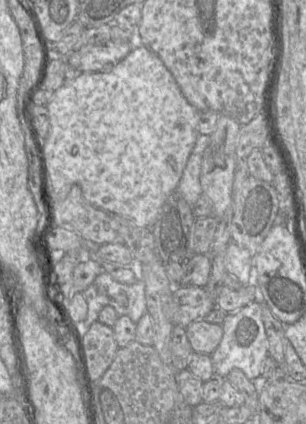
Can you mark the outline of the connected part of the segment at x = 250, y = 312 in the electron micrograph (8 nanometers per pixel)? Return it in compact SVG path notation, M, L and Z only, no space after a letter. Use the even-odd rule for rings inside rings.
M251 302L250 304L227 313L222 323L223 336L216 350L210 355L215 377L226 379L233 369L241 370L248 379L260 384L262 379L262 364L268 356L268 340L262 320L262 304Z

